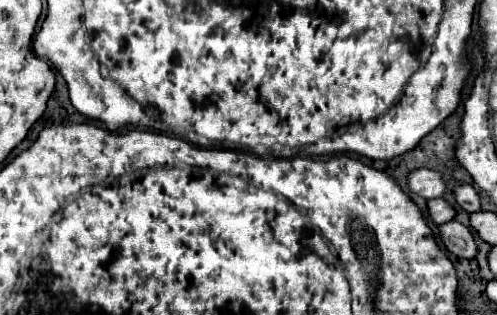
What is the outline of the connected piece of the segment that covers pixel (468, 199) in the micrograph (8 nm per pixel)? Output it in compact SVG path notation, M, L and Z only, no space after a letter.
M462 184L462 186L456 186L454 188L454 198L458 202L458 206L466 212L476 212L480 210L480 196L476 192L474 186L470 184Z

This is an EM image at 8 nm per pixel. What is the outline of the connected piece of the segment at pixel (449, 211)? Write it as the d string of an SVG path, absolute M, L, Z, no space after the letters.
M442 198L428 200L426 206L428 206L428 216L434 224L444 224L444 222L450 222L454 218L454 208Z

